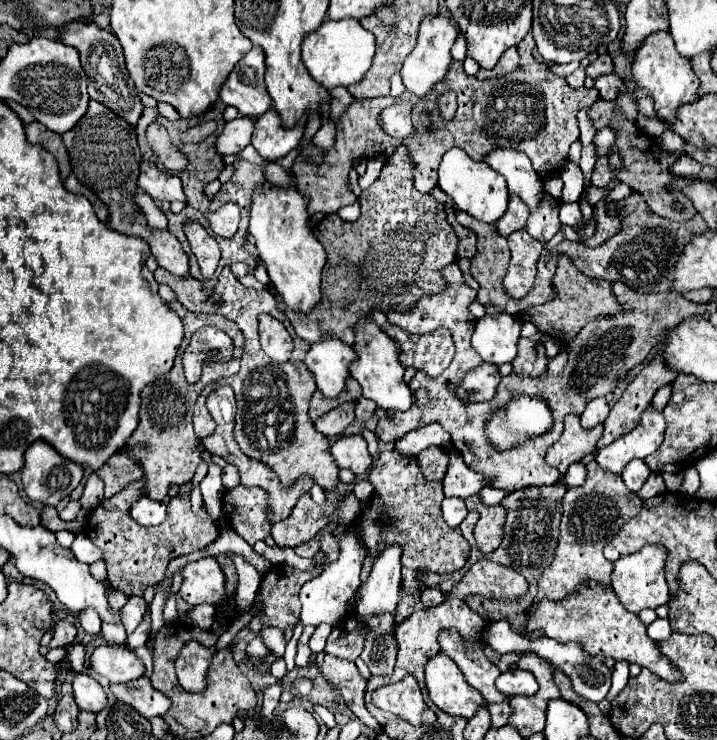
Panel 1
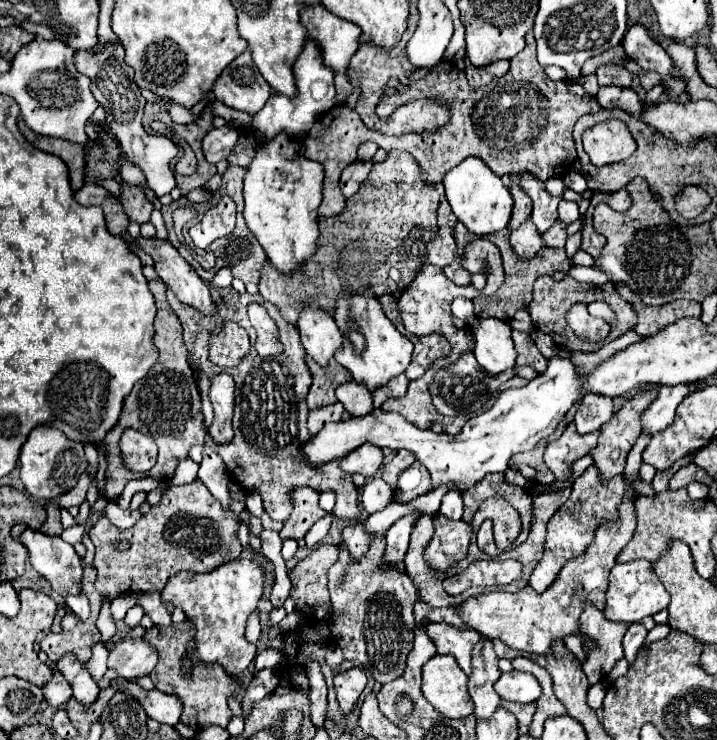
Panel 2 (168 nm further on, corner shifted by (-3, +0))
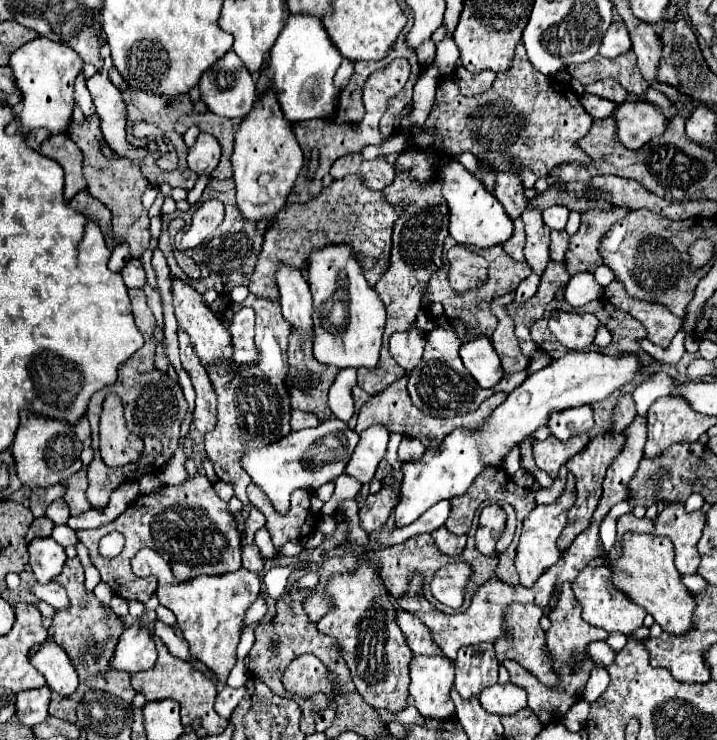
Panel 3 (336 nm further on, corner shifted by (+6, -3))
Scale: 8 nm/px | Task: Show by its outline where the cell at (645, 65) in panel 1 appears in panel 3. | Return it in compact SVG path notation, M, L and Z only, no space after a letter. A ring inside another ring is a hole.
M615 21L607 29L607 35L603 35L603 43L599 47L599 55L613 59L613 57L623 55L627 51L631 51L629 33L627 33L627 29L625 29L625 25L621 21Z

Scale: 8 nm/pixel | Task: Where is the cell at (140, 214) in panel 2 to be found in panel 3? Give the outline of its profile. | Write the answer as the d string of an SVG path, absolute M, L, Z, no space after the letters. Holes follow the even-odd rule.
M89 115L81 125L71 123L67 135L71 141L83 151L85 155L85 179L87 179L87 189L89 193L99 199L113 215L113 239L115 243L127 243L131 247L131 257L141 257L143 251L149 247L149 215L147 209L141 205L141 195L147 189L149 181L143 177L139 167L131 163L129 159L123 159L121 155L113 153L111 157L105 157L101 151L101 145L105 143L101 127L99 127L99 115Z

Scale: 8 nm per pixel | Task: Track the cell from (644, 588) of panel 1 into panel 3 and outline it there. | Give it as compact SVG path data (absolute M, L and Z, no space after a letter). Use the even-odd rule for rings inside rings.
M603 565L603 567L585 567L579 575L577 575L577 579L575 579L575 583L571 585L573 587L573 593L575 593L575 599L579 601L579 605L581 605L581 609L583 609L583 619L589 623L589 625L593 625L593 627L601 627L601 629L605 629L605 631L609 631L609 633L613 633L613 631L619 631L619 633L623 633L623 635L631 635L637 627L641 627L643 625L643 619L645 619L645 609L643 607L639 607L639 605L633 605L629 599L627 599L627 595L625 593L621 593L613 583L611 583L611 569L607 567L607 565Z

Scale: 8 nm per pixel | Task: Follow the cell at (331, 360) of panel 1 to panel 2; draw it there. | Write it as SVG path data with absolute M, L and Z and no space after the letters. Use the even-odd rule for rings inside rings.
M306 304L300 312L298 332L308 356L320 366L328 366L334 354L342 348L340 328L334 318L316 304Z

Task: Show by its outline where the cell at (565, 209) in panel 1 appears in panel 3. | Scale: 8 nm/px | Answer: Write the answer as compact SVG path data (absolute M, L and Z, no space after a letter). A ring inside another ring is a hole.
M553 205L553 207L549 207L549 209L543 211L543 223L545 223L549 229L555 229L555 231L563 231L563 229L565 229L567 217L569 217L567 207Z

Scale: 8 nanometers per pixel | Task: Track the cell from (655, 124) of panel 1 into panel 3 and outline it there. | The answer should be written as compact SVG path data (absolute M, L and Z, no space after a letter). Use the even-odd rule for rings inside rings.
M583 93L583 95L581 95L581 103L583 103L585 111L587 111L593 119L605 119L605 117L611 117L613 109L617 107L615 103L609 103L607 99L601 99L601 97L589 95L589 93Z

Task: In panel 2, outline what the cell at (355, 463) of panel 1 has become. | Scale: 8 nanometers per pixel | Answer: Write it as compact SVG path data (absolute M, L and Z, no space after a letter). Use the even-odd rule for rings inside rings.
M362 444L356 450L352 450L350 454L346 454L344 458L340 458L340 468L344 468L344 472L358 472L366 478L372 478L374 474L378 474L380 464L382 464L382 450L374 444Z

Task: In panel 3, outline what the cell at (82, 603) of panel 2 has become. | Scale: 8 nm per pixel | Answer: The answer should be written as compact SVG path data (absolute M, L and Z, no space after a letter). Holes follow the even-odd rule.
M51 581L51 583L47 583L47 585L35 583L35 585L31 587L31 593L33 593L33 595L39 599L39 601L45 601L45 603L53 605L55 609L61 609L61 607L69 607L65 589L63 589L59 583L55 583L55 581Z

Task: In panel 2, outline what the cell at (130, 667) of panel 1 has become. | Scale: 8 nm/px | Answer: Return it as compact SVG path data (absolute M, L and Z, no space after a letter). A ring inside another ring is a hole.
M142 638L120 640L110 650L108 656L108 668L116 670L116 674L126 680L134 680L150 674L156 662L158 662L158 652Z

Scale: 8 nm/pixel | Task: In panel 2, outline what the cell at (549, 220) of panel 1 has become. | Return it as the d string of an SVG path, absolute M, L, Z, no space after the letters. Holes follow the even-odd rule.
M556 220L556 224L552 228L548 228L548 232L544 232L542 240L546 246L556 246L562 248L566 244L566 224L562 220Z

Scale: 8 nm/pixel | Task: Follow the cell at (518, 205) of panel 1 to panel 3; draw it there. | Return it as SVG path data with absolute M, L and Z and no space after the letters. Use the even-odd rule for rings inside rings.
M499 171L497 173L495 197L501 201L501 205L505 207L507 215L511 219L521 217L521 213L527 205L527 197L525 197L523 191L525 191L523 183L515 173L511 173L511 171Z

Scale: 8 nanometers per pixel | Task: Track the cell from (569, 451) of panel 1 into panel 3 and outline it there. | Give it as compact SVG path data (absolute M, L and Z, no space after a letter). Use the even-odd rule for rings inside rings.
M587 433L575 435L569 441L559 441L555 437L547 437L545 441L533 443L533 459L539 469L543 469L549 477L557 477L557 471L561 465L565 465L573 455L583 451L583 447L589 443Z

